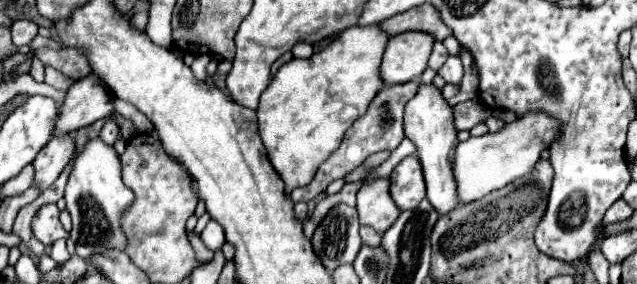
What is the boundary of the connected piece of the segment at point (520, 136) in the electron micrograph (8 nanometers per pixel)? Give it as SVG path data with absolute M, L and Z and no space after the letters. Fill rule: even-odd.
M530 113L508 123L498 133L486 133L458 143L452 171L454 171L456 191L460 201L462 203L478 201L488 193L530 173L536 161L540 159L540 153L548 149L548 145L552 143L552 137L556 137L556 121L552 121L552 117L544 113L534 113L534 115Z

